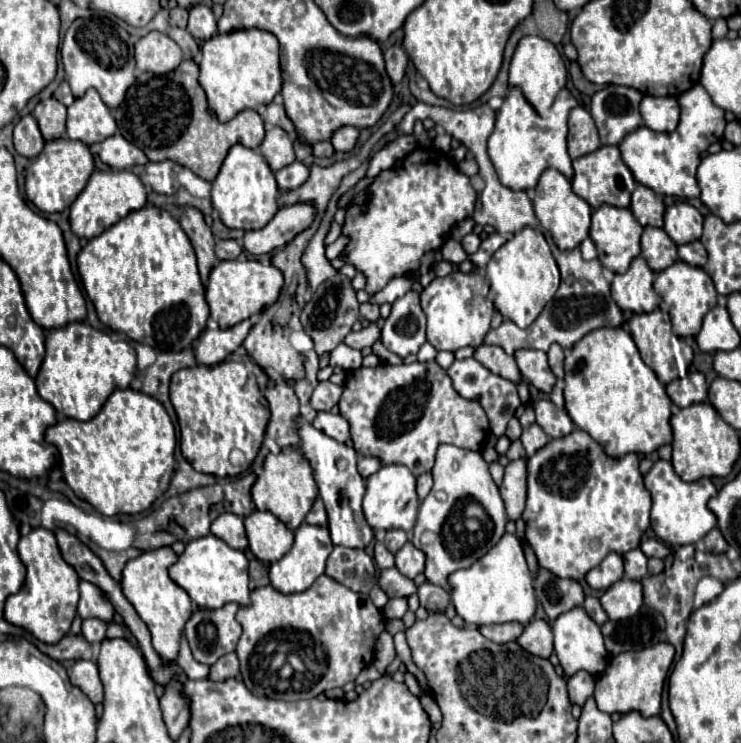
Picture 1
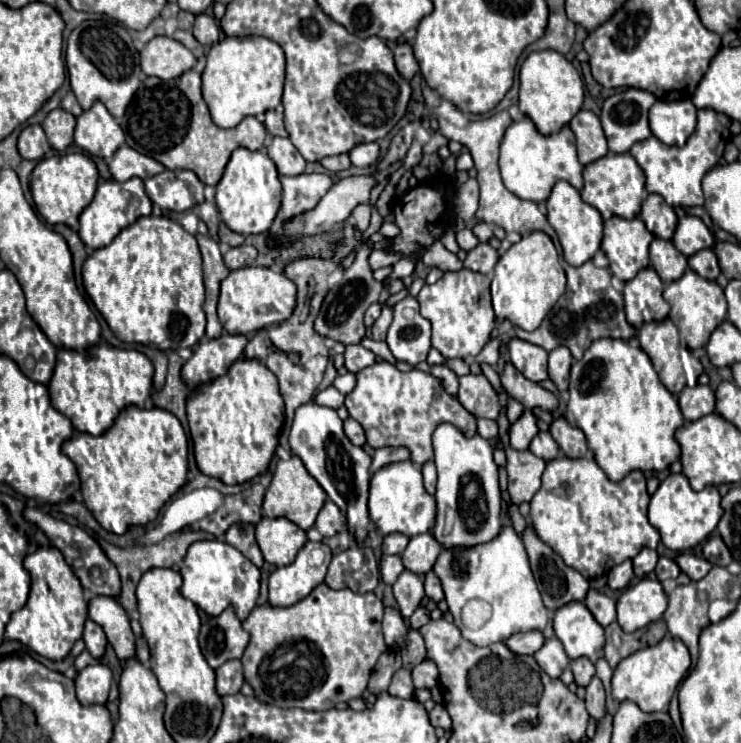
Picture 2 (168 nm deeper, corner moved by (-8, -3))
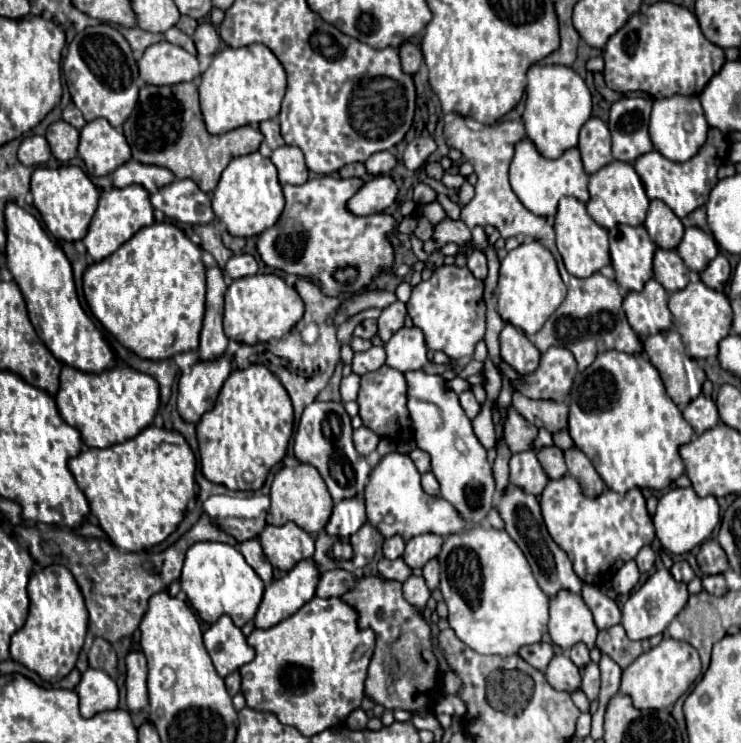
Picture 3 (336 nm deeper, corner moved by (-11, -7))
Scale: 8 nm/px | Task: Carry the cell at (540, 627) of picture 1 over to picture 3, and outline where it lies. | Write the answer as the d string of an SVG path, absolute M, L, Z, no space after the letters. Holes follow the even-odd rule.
M564 653L552 657L544 675L548 677L548 683L558 691L568 691L570 693L570 691L580 687L580 669Z

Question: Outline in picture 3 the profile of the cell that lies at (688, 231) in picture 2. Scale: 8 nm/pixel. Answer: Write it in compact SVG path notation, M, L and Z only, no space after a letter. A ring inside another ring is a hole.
M688 227L676 251L692 271L702 271L708 261L718 255L714 237L704 233L700 227Z

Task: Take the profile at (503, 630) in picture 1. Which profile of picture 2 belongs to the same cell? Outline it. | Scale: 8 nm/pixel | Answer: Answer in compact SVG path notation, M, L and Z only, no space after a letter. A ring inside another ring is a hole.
M527 631L527 633L515 633L513 637L509 637L509 641L505 641L505 645L509 649L513 649L513 653L517 655L533 655L535 651L539 651L545 643L545 637L541 631Z

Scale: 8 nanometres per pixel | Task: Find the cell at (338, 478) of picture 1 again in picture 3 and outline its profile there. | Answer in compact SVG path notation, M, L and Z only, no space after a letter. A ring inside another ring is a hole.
M314 401L304 409L294 435L294 455L298 461L310 463L318 469L334 501L342 501L348 497L364 497L364 485L370 477L372 467L368 465L366 457L360 455L352 445L352 425L342 403Z

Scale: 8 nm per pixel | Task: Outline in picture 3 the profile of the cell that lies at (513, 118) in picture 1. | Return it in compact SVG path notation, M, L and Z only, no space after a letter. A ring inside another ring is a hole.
M528 137L516 143L514 159L510 163L510 185L522 205L540 217L556 215L558 201L564 195L572 195L582 203L588 201L588 179L578 149L572 147L566 149L558 159L548 159L536 149L536 145Z

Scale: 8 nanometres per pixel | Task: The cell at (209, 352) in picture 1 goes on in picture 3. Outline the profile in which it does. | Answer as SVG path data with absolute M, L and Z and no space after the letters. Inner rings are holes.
M228 353L212 361L198 361L190 373L182 373L178 381L178 413L182 419L198 423L198 419L212 409L230 373L232 357Z

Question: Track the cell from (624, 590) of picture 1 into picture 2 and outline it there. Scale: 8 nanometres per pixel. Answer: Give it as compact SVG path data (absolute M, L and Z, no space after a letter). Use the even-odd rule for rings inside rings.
M641 579L627 587L617 601L617 623L625 633L633 633L653 621L659 621L667 609L667 595L661 581Z

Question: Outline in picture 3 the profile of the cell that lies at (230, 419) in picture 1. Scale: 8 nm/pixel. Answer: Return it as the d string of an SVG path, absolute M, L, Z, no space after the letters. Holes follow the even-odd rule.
M250 365L248 369L232 371L220 389L214 409L206 411L196 425L204 477L212 483L226 485L228 489L260 489L270 469L286 455L294 429L292 423L292 401L268 367ZM248 471L254 475L254 481L244 479L244 473Z

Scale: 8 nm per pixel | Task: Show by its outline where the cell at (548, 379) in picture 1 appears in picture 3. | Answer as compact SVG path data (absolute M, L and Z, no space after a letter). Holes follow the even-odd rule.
M504 325L500 333L500 351L504 363L508 363L520 375L532 373L532 369L540 365L540 351L514 325Z

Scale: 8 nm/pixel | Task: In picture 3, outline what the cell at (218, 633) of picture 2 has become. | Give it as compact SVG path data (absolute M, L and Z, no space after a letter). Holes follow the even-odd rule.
M222 615L206 629L204 645L220 677L226 677L254 659L254 649L246 643L244 633L232 623L228 615Z

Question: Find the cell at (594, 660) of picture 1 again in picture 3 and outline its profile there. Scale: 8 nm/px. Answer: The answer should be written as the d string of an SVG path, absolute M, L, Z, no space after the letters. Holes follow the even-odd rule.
M560 591L550 601L550 637L564 651L572 649L572 645L584 641L588 649L596 647L596 623L592 611L586 607L580 595L570 591Z

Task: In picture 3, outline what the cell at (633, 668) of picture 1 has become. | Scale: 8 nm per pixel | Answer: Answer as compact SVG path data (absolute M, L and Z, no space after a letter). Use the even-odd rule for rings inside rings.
M662 639L658 647L652 647L648 653L642 653L628 669L622 671L620 693L630 695L636 709L670 709L682 693L696 681L700 675L700 657L698 651L686 643L676 639Z

